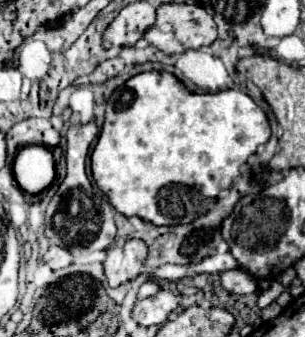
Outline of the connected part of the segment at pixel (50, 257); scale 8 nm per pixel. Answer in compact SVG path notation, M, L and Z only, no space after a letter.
M50 246L50 250L44 254L44 262L52 268L66 268L68 264L72 264L72 254L66 248Z

